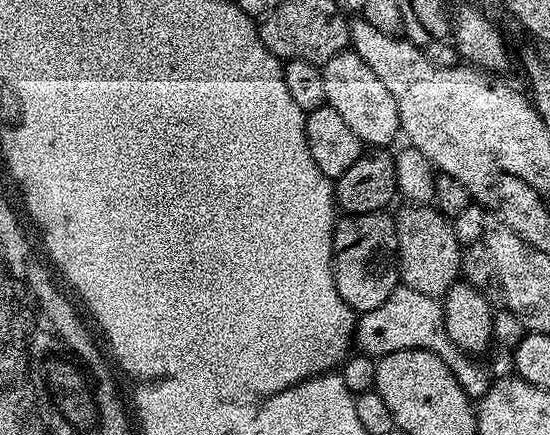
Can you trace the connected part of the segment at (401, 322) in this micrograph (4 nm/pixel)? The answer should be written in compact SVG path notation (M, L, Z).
M402 285L395 287L377 309L369 309L358 316L355 325L354 346L364 355L370 355L374 360L384 359L389 353L397 353L401 349L421 349L431 351L447 360L453 377L457 377L457 385L465 389L465 393L472 401L478 401L490 389L493 375L483 367L478 367L478 362L472 356L464 355L449 341L449 333L445 329L443 320L443 305L440 300L425 297L425 293L417 293L417 289L409 289Z

